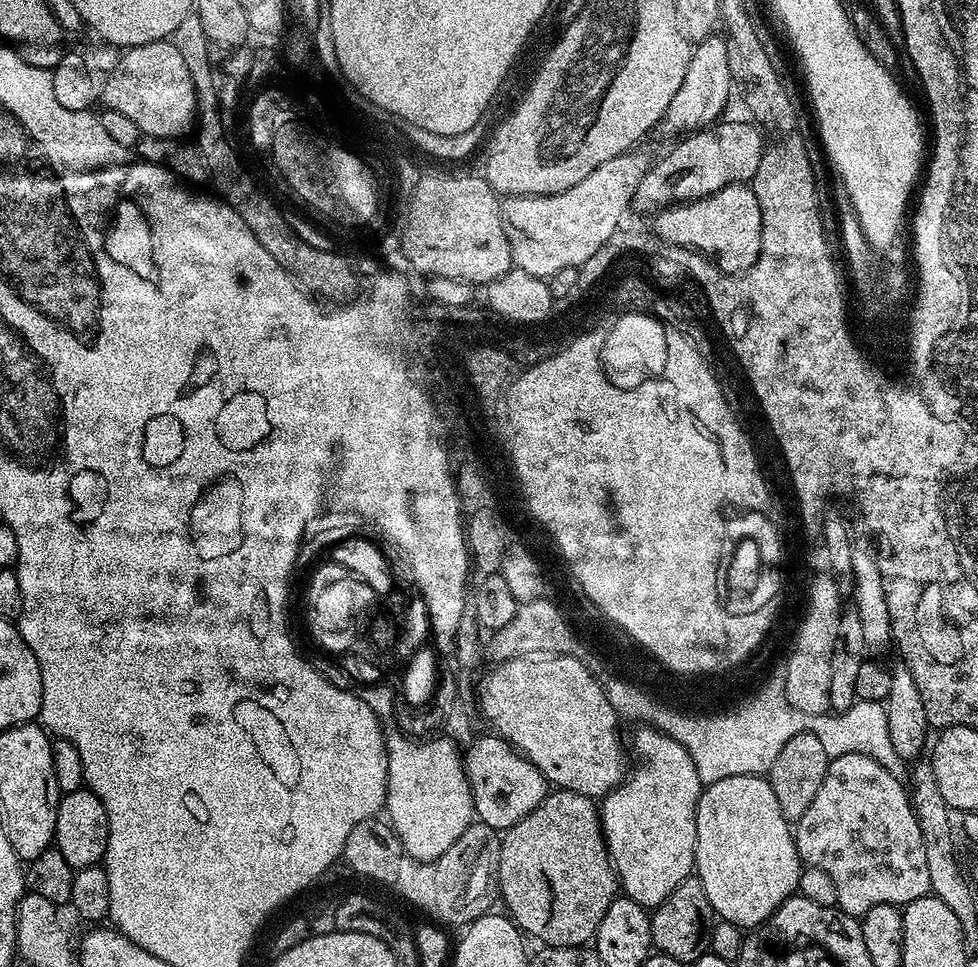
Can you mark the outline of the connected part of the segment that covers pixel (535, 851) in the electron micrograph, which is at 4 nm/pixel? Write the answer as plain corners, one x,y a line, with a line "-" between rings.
552,790
536,809
523,816
513,828
507,829
500,841
499,895
502,897
502,904
504,900
505,906
508,907
506,909
507,915
515,922
517,928
524,933
525,937
532,939
533,936
534,939
540,940
536,942
549,948
578,948
587,945
595,937
602,918
606,918
606,910
610,910
610,906
616,901
618,895
616,867
612,864
608,847
604,841
604,831
600,825
600,810
597,801
593,797
583,796
582,794

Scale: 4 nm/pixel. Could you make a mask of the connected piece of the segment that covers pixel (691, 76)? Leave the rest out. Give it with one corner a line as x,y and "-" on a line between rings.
713,34
693,47
686,78
682,78
682,86
678,86
678,94
674,94
666,110
662,128
668,132
680,132
676,134
691,134
717,123
725,115
728,95
733,95
733,92
727,44
723,35

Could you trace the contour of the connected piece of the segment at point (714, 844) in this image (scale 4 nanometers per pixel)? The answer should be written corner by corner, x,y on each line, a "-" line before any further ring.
731,776
722,778
722,782
714,782
707,785
701,791
700,801
696,807
696,866
695,875
700,877
702,890
706,890
706,898
710,898
710,906
715,910
719,919
736,924
738,927
751,930
760,924
765,924
800,887
800,874
802,871
802,861
796,849
796,837
790,827
790,821
778,810
778,798
774,798
774,790
768,784
764,776

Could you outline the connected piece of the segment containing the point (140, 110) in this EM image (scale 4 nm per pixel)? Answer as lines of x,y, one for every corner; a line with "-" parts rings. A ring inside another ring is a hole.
171,39
155,40
127,49
121,56
124,57
113,66
112,73
102,80
103,103
116,108
118,114
126,114
126,118
131,118
144,136
162,139
187,137
196,123
196,91
194,82
190,82
190,70
186,70
186,58
178,54
178,46
174,46

